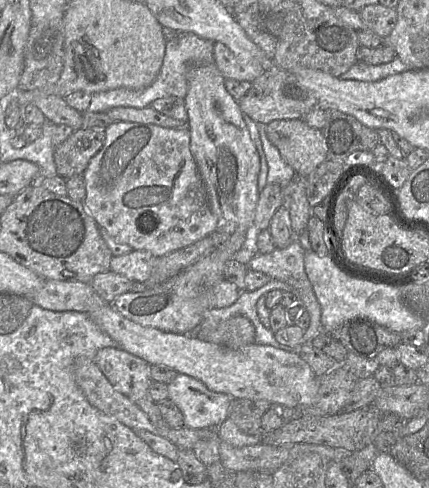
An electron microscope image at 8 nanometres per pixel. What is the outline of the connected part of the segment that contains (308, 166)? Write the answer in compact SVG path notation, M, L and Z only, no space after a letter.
M303 119L275 120L266 127L268 139L296 174L307 177L327 160L327 145L322 131L307 125Z

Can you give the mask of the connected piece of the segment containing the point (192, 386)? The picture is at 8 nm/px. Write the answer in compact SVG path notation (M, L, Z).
M178 374L168 384L169 399L184 416L184 427L216 429L229 415L232 398L210 390L203 382L186 374Z

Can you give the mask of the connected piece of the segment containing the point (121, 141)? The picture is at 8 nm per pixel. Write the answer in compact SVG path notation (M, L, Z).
M114 121L104 132L103 147L91 158L82 174L86 189L83 205L101 230L133 250L146 250L159 257L187 247L219 228L219 220L210 208L204 183L190 150L188 127L173 129Z

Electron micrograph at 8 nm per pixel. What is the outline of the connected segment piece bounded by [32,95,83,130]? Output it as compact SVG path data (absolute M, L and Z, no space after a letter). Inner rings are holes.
M54 95L38 97L32 104L42 111L46 120L73 130L82 129L82 114L69 107L63 98Z

